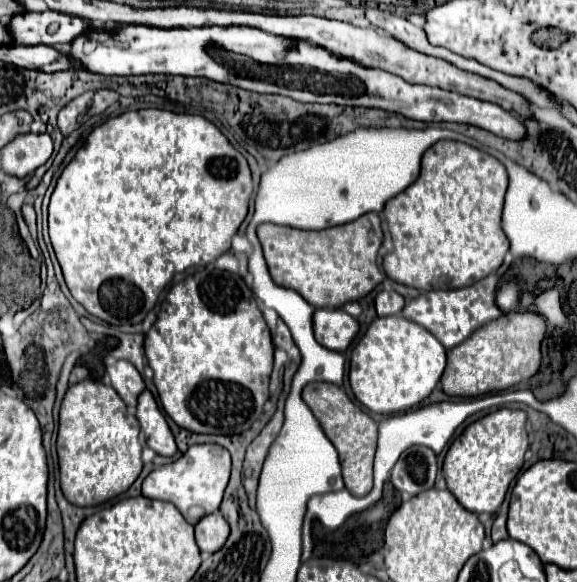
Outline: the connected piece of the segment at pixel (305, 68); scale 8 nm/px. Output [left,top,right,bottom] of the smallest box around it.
[66,25,526,139]

